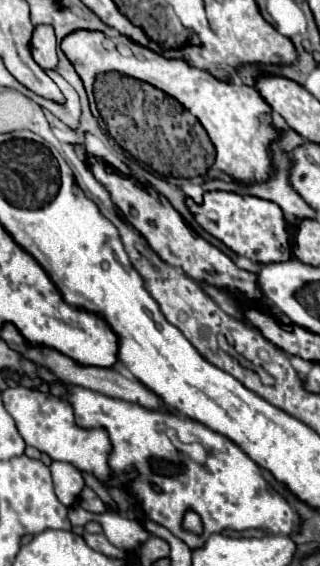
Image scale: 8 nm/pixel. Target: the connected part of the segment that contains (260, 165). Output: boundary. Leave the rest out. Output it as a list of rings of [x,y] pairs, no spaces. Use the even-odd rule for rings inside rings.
[[[73,30],[71,34],[67,34],[61,40],[61,50],[67,56],[67,60],[73,64],[73,68],[77,70],[77,74],[81,76],[81,80],[85,82],[85,88],[89,94],[93,94],[93,80],[99,72],[125,72],[127,76],[133,76],[137,80],[149,82],[155,88],[163,90],[165,94],[169,94],[171,98],[175,98],[177,102],[181,102],[207,130],[217,154],[215,154],[215,162],[213,166],[207,170],[207,174],[203,176],[203,180],[211,180],[211,178],[221,178],[227,176],[231,180],[239,180],[239,182],[259,182],[259,178],[267,178],[267,174],[271,174],[271,170],[267,170],[269,166],[269,144],[271,140],[277,138],[277,130],[271,126],[271,108],[269,104],[261,98],[261,94],[253,88],[253,86],[245,86],[245,84],[233,84],[233,82],[225,82],[225,80],[217,80],[213,74],[209,74],[207,70],[199,70],[195,66],[189,66],[185,60],[175,60],[175,58],[163,58],[161,54],[135,44],[133,40],[129,40],[123,34],[115,34],[115,36],[107,36],[105,32],[99,30]]]

